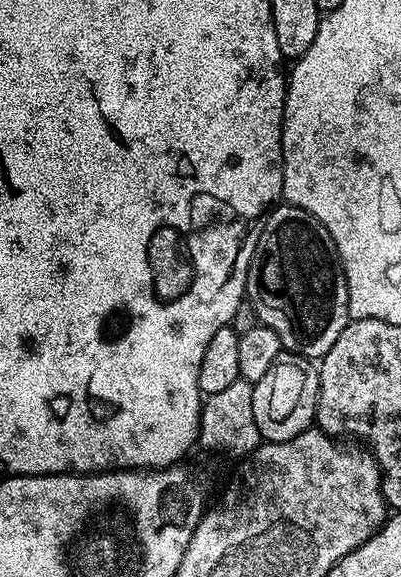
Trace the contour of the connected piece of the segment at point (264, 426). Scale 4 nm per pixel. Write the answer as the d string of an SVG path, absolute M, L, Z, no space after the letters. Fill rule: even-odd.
M285 352L275 360L275 364L271 364L270 370L263 375L263 380L252 383L252 411L264 441L291 440L314 425L319 396L317 372L318 367L310 359Z

